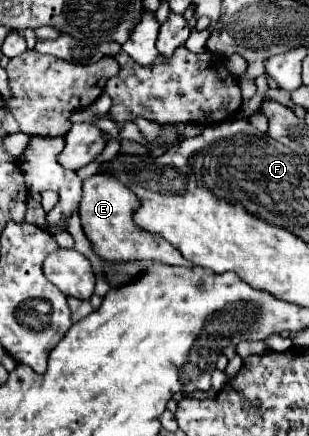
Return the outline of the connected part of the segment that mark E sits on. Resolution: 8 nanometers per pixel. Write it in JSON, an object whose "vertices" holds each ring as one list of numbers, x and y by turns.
{"vertices":[[93,175,83,181,83,197,81,197,81,223,83,231,95,247,95,253,107,261,161,261,165,265,185,265,193,267,183,255,161,235,153,235,149,231,141,231,133,223,133,211,137,209,137,195,129,191,119,179,111,175]]}

